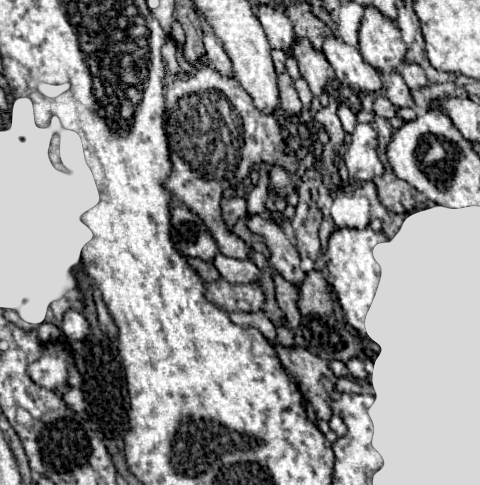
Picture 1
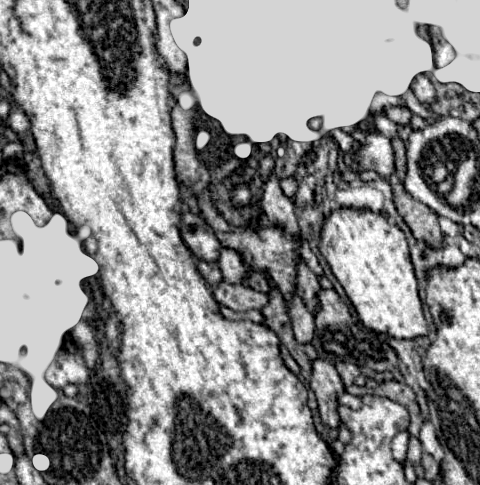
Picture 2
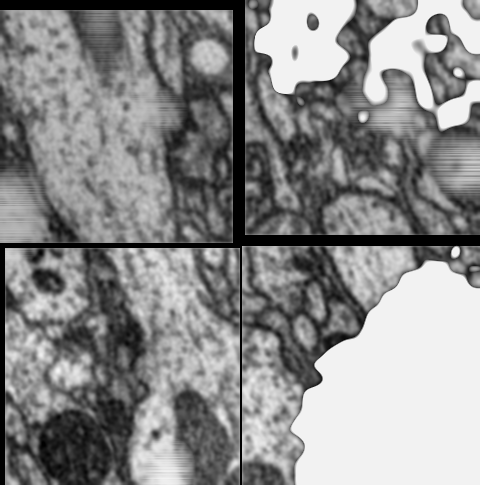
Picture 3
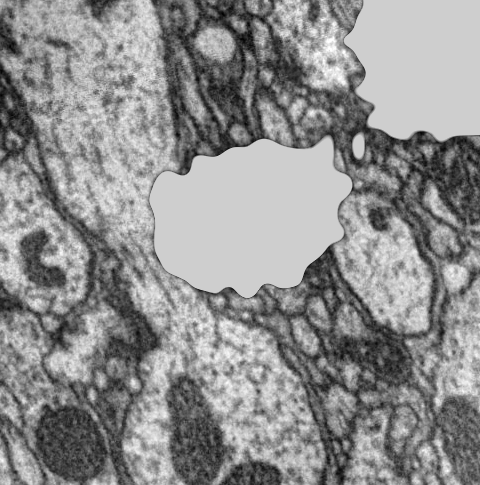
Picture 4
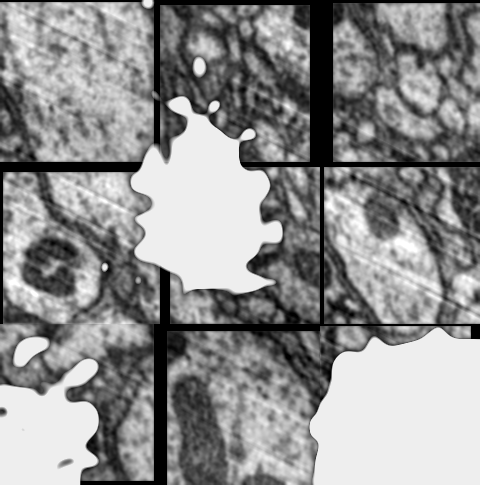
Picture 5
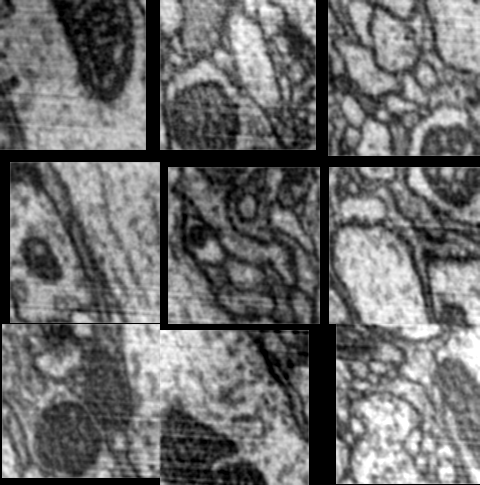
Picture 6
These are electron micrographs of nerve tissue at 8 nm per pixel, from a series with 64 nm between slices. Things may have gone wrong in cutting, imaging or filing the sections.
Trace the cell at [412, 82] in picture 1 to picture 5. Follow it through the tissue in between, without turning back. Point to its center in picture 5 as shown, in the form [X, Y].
[450, 114]

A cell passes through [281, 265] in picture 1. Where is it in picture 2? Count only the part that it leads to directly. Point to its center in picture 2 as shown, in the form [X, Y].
[308, 287]

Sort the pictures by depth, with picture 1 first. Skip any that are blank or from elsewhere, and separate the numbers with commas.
1, 6, 2, 3, 4, 5

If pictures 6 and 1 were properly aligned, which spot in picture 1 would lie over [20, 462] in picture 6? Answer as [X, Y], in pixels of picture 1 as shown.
[19, 469]

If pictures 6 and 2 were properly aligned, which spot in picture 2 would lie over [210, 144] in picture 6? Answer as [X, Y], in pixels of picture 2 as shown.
[214, 157]

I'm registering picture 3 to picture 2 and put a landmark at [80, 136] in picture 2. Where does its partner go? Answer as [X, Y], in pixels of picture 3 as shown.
[72, 146]

